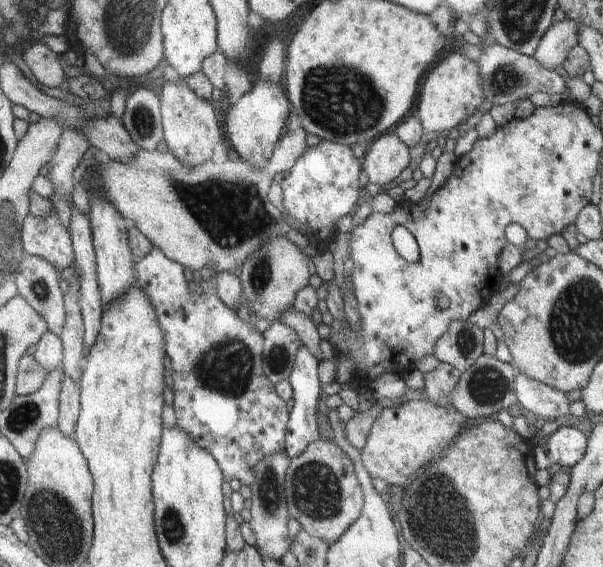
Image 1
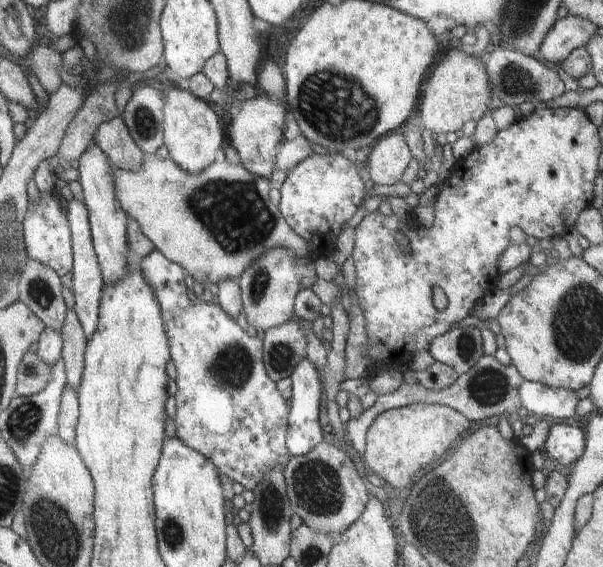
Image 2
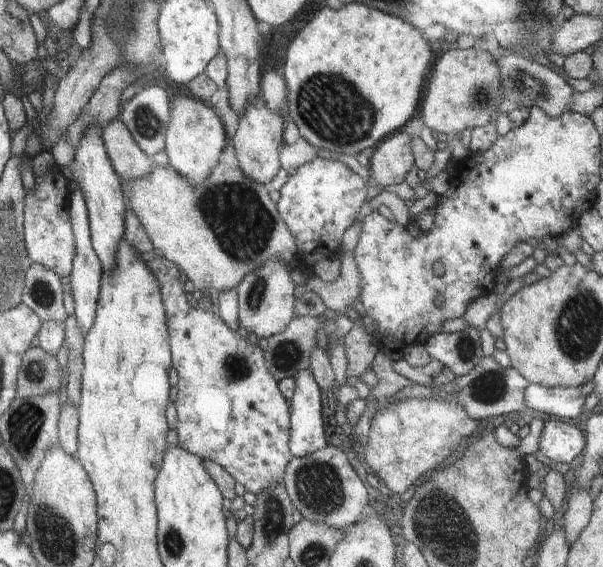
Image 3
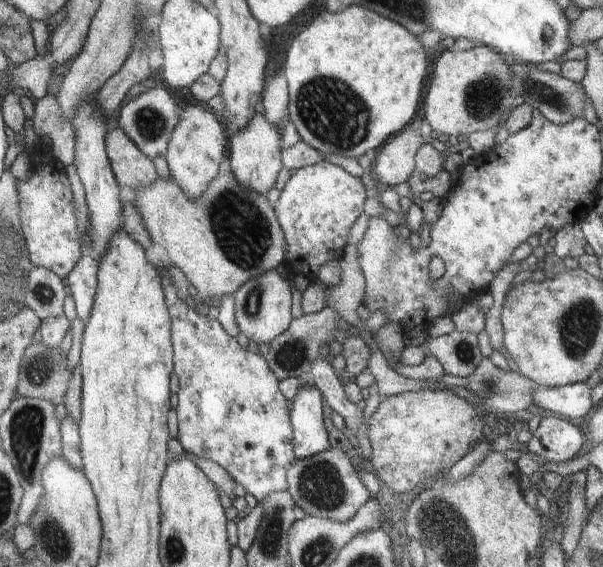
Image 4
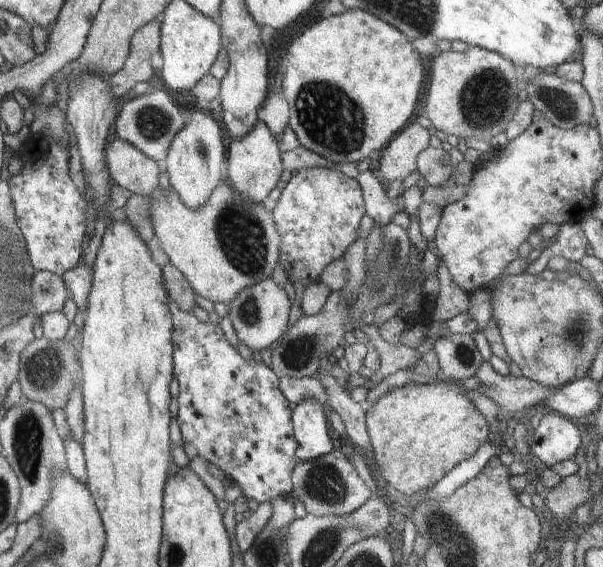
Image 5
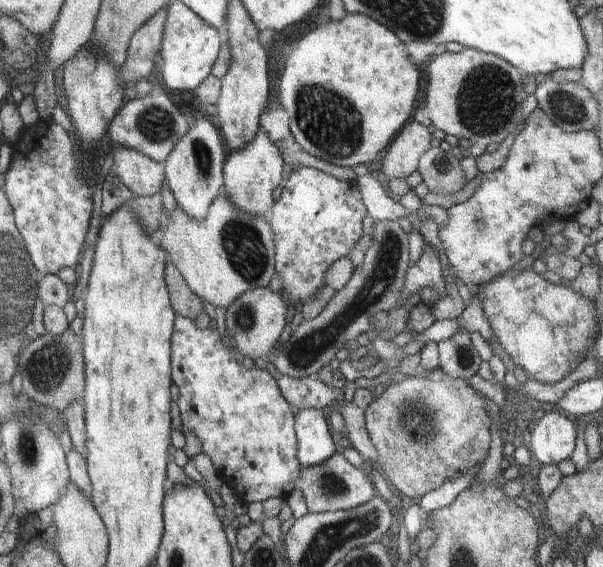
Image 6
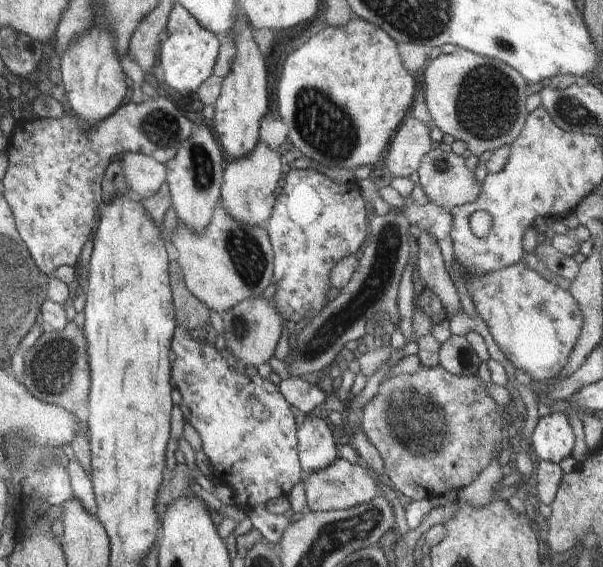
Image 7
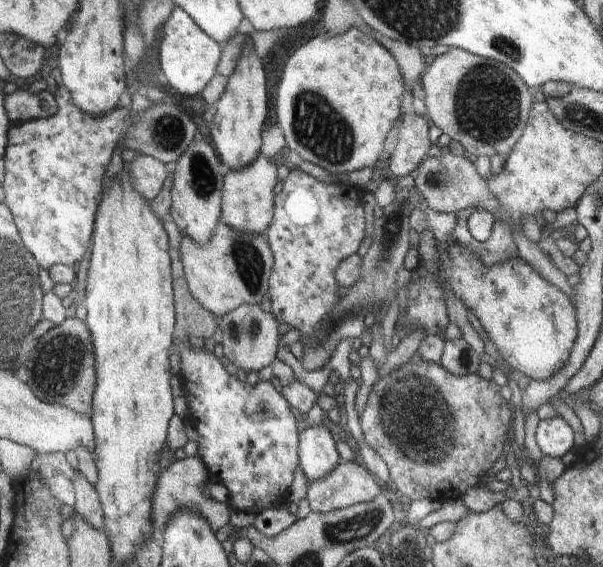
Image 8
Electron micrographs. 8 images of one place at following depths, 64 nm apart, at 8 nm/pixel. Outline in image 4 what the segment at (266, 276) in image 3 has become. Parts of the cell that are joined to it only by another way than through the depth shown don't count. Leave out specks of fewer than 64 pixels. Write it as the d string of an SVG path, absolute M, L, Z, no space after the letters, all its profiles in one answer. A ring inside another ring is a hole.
M276 270L246 281L234 294L235 321L242 334L256 344L270 344L291 323L292 292L290 284Z

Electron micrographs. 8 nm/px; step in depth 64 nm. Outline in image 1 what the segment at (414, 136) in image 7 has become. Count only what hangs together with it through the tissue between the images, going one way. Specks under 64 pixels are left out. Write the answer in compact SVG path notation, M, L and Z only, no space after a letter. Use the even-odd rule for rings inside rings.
M392 131L374 139L361 159L370 187L387 187L394 183L410 164L410 149Z

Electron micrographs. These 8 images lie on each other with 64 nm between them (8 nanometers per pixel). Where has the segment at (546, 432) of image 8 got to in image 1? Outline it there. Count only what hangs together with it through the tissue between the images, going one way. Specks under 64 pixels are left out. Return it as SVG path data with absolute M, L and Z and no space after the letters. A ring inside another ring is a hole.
M561 426L533 448L535 467L546 470L554 464L571 468L585 455L587 437L578 427Z

